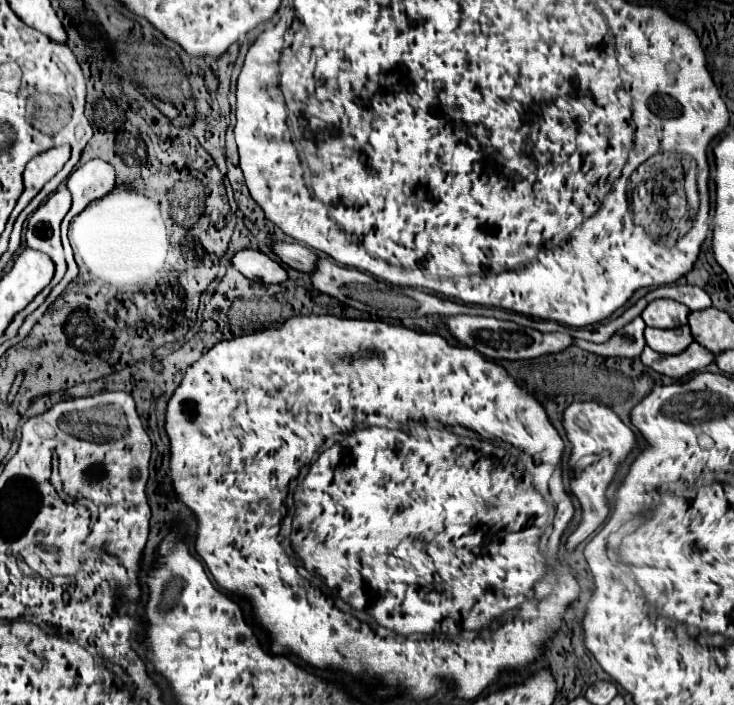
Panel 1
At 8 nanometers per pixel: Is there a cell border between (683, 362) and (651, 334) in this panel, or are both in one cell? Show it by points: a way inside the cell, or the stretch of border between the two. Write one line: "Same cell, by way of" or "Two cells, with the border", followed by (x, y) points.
Two cells, with the border (647, 346), (664, 355), (677, 355), (684, 349), (687, 349), (688, 345), (691, 345), (694, 341)

